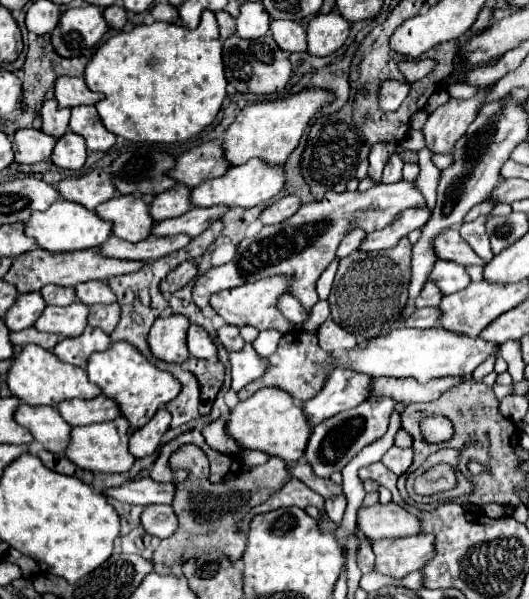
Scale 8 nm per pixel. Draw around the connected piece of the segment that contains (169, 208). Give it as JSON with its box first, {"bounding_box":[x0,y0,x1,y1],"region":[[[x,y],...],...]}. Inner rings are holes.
{"bounding_box":[150,185,190,221],"region":[[[174,185],[172,189],[156,195],[156,199],[150,205],[150,215],[154,221],[162,221],[180,217],[190,209],[190,189],[186,189],[186,185]]]}

